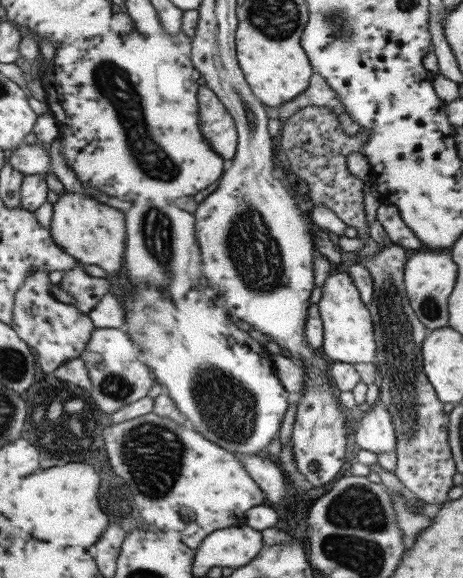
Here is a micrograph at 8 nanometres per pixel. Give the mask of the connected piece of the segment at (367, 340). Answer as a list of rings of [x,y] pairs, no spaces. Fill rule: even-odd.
[[[332,271],[323,284],[323,297],[319,309],[324,325],[325,341],[322,350],[333,362],[373,363],[377,361],[377,340],[374,337],[373,319],[365,309],[361,295],[345,272]]]

